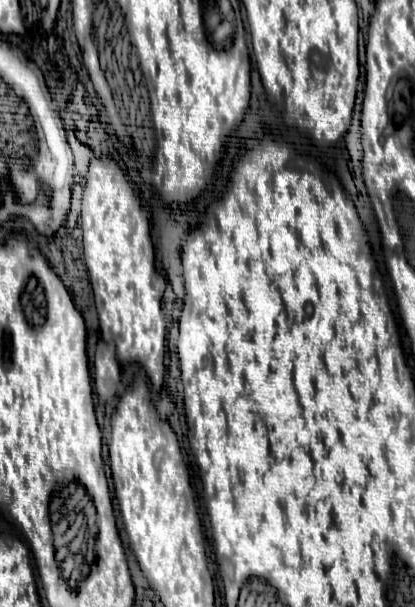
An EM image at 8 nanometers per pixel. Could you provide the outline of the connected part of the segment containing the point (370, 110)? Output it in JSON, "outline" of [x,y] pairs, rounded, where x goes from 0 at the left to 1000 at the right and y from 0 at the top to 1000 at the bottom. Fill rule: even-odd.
{"outline":[[[933,92],[933,112],[918,112],[908,96],[894,99],[884,109],[889,125],[880,138],[880,165],[875,165],[875,188],[870,188],[870,211],[875,211],[875,241],[880,247],[899,247],[918,214],[933,204],[933,181],[928,181],[928,148],[937,132],[937,92]]]}

